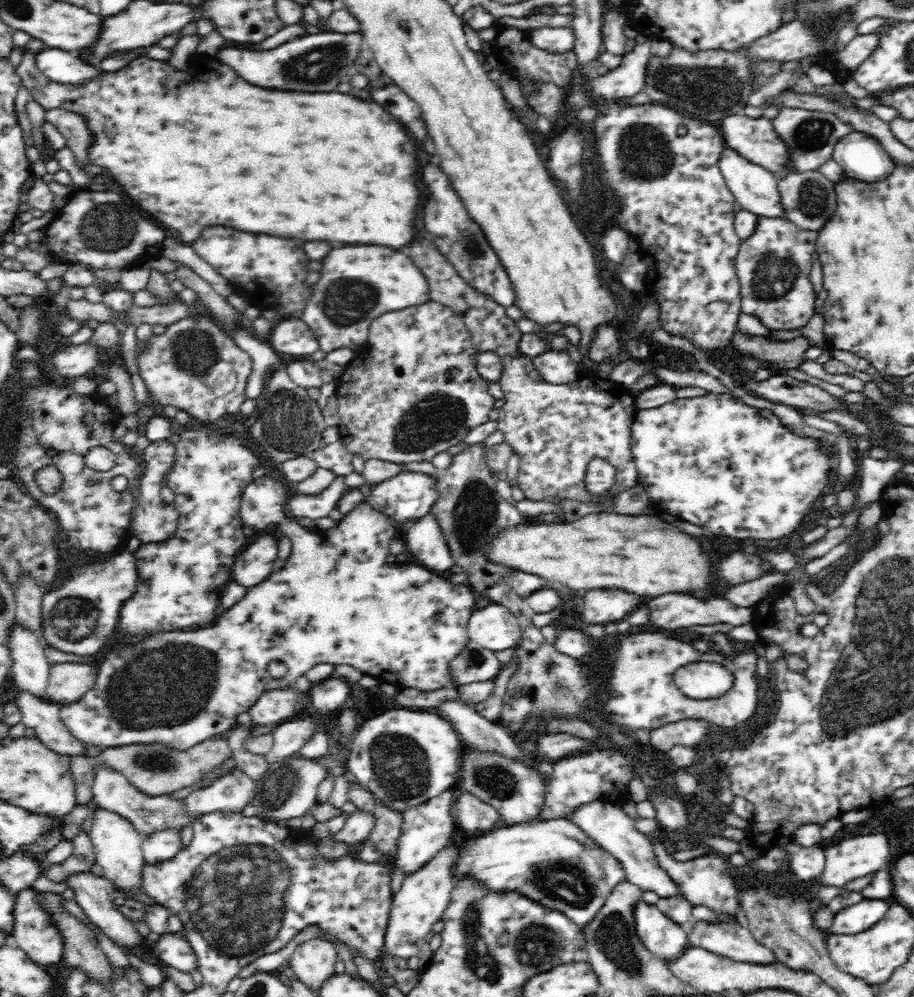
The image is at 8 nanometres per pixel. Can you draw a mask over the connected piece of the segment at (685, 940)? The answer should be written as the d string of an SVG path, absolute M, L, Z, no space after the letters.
M640 901L635 906L635 923L636 934L646 948L668 964L694 947L687 928L664 916L656 905Z

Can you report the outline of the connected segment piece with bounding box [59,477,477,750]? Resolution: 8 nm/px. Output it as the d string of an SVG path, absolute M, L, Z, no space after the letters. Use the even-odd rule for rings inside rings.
M256 478L253 479L240 494L240 508L238 508L242 526L250 526L257 531L261 531L276 524L281 529L281 532L291 540L291 554L287 559L286 565L276 573L273 573L267 580L264 580L256 587L248 587L246 595L238 604L232 606L230 610L220 613L211 626L195 629L192 631L164 633L159 635L148 636L148 638L140 639L139 643L131 645L120 644L118 650L112 650L110 656L102 662L100 670L97 670L96 680L93 688L74 703L62 703L59 709L60 720L64 723L64 727L68 732L80 740L85 745L94 747L118 747L126 744L142 744L142 742L165 742L171 744L176 750L186 750L194 744L206 738L227 733L234 728L236 716L243 712L249 712L249 709L256 703L256 700L263 696L264 692L269 689L295 687L296 680L303 676L314 666L314 664L347 664L353 666L364 675L376 677L379 682L384 682L402 688L416 688L430 692L440 690L440 688L460 688L456 685L455 680L450 672L450 662L460 654L462 649L470 642L468 638L467 625L473 609L475 608L475 593L468 584L454 584L436 573L429 570L416 570L412 568L412 576L404 576L406 570L398 568L395 563L387 562L390 552L390 542L392 538L396 538L396 528L392 525L391 518L387 517L383 512L378 512L378 509L372 507L368 502L359 503L351 512L343 516L335 527L326 530L309 530L302 525L299 525L295 518L290 517L286 512L286 490L280 482L276 482L274 478ZM272 660L280 660L288 667L288 673L284 678L272 678L266 668Z

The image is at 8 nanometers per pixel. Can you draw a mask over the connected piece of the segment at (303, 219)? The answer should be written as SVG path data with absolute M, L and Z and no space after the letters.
M24 50L24 58L19 65L16 73L21 77L21 86L28 88L35 100L44 110L64 109L81 115L86 122L87 128L92 136L96 136L96 144L90 148L88 158L96 166L108 168L114 180L130 194L136 196L134 200L148 212L154 212L152 216L158 218L164 226L172 228L178 232L180 240L186 244L199 239L198 234L202 234L204 228L210 226L226 226L226 228L236 228L240 232L252 232L252 234L270 234L270 236L282 236L282 238L298 238L298 240L324 240L324 242L344 242L344 244L378 244L378 246L388 246L394 250L404 250L408 248L416 236L416 214L418 206L422 206L422 190L418 192L418 174L420 174L420 164L418 164L418 150L412 142L412 138L406 134L398 122L388 116L388 112L366 100L358 100L350 94L336 94L336 92L316 92L316 94L304 94L304 92L272 92L264 88L254 88L248 82L244 82L232 68L226 64L214 64L214 70L188 76L186 72L179 72L168 65L167 61L154 60L138 57L132 59L125 68L114 73L104 73L98 82L86 82L74 86L72 84L58 84L49 80L42 74L34 74L34 62L32 54Z

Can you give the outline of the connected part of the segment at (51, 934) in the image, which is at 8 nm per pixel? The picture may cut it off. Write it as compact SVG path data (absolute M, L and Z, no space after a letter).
M32 889L21 890L15 895L12 918L11 942L21 948L32 962L51 970L62 959L62 937L54 923L50 923L48 913L42 911L38 905Z

